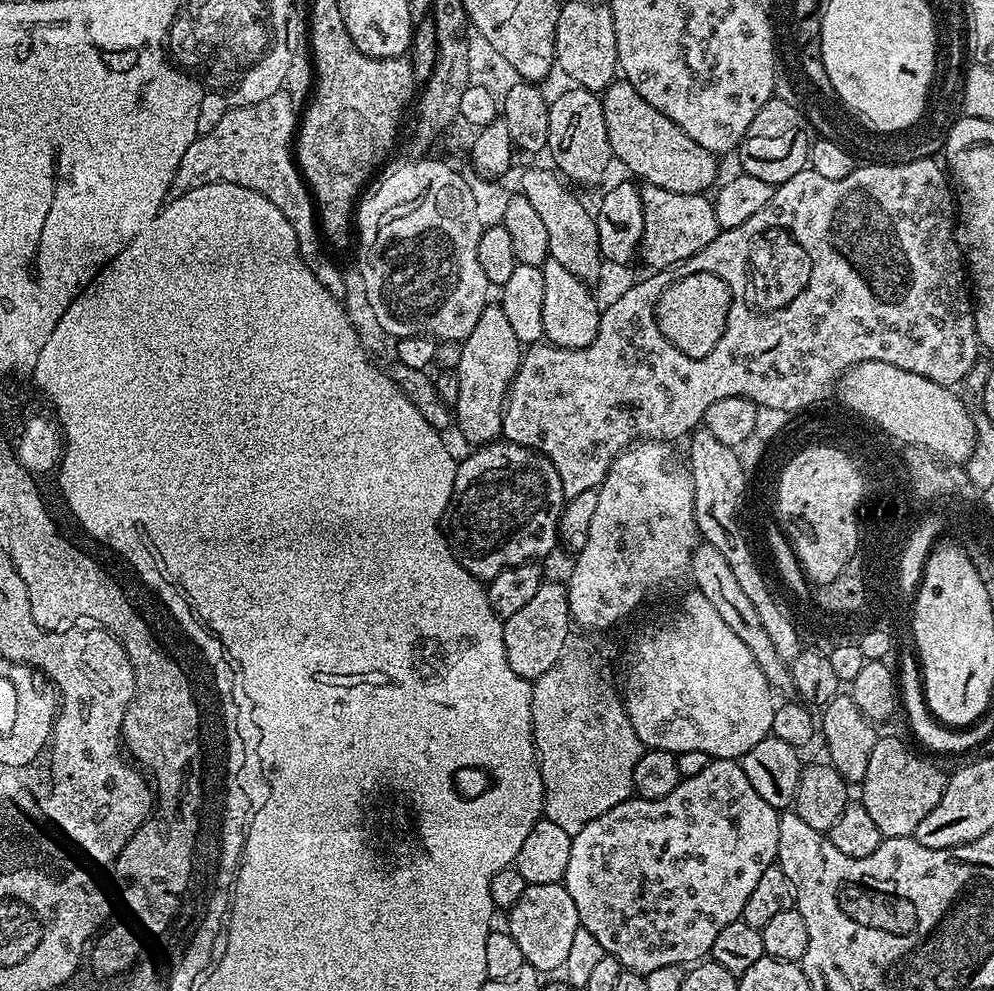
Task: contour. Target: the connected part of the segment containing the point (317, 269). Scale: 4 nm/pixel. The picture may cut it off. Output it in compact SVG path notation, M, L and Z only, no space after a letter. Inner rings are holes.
M282 90L278 94L270 94L270 102L254 102L250 106L242 106L222 114L218 126L210 130L210 134L202 134L182 154L182 168L178 174L178 188L202 184L208 180L224 178L242 182L246 189L252 189L274 202L282 214L294 226L294 234L298 238L300 257L310 266L314 278L330 290L330 294L343 297L344 276L336 269L336 264L328 260L325 241L321 230L314 219L314 203L312 193L309 191L296 162L294 161L294 137L298 130L282 128L272 130L270 122L262 122L268 114L276 116L276 98L282 98L282 114L286 120L298 120L298 104L294 102L291 91Z

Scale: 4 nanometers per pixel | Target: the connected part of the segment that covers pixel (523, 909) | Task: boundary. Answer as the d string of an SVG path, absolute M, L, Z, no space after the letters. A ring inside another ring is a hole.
M563 883L527 885L512 907L507 909L506 916L506 931L522 949L524 963L534 966L542 974L563 969L566 957L570 954L571 940L577 933L580 923L577 906Z

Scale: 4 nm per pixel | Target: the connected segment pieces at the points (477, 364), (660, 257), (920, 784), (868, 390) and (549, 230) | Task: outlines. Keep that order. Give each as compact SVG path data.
M489 302L482 310L482 314L478 317L478 322L474 326L474 330L470 330L470 334L462 341L462 362L458 362L458 366L454 369L456 377L458 378L458 398L454 405L454 428L455 431L460 431L460 436L464 440L469 440L472 446L479 446L481 444L489 443L503 433L504 430L504 401L508 398L508 387L512 385L514 374L520 365L520 357L522 355L522 345L518 334L514 334L513 328L510 327L510 321L506 319L506 310L500 308L499 303Z
M644 184L640 188L640 197L644 207L644 233L640 239L639 259L649 264L649 269L659 270L668 268L671 264L680 264L686 258L698 254L722 231L718 218L714 214L712 200L707 195L695 192L694 194L678 194L674 190L662 190L662 186Z
M881 735L870 754L870 766L866 766L859 799L866 806L870 818L874 818L881 837L912 836L918 822L938 806L945 783L945 773L940 773L918 753L911 752L898 737Z
M863 360L853 368L847 368L839 382L844 385L844 401L868 410L870 418L880 418L891 429L902 429L921 444L928 444L941 461L960 466L973 456L976 444L977 421L972 421L968 408L955 396L946 384L930 382L922 374L910 374L910 370L898 370L890 362Z
M548 168L526 169L520 176L519 191L528 199L530 206L534 206L546 225L546 235L550 237L549 257L562 262L562 266L566 266L566 270L570 270L579 280L593 282L599 278L602 265L595 215L568 190L569 185L559 171Z

